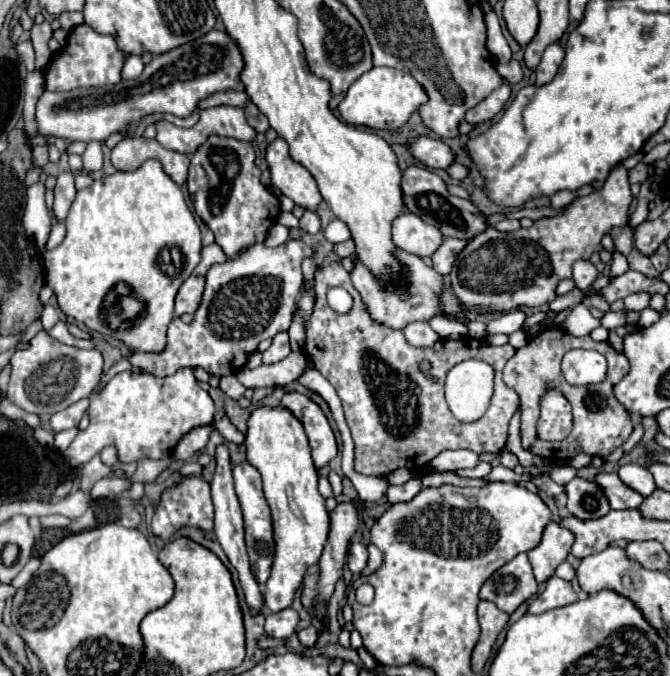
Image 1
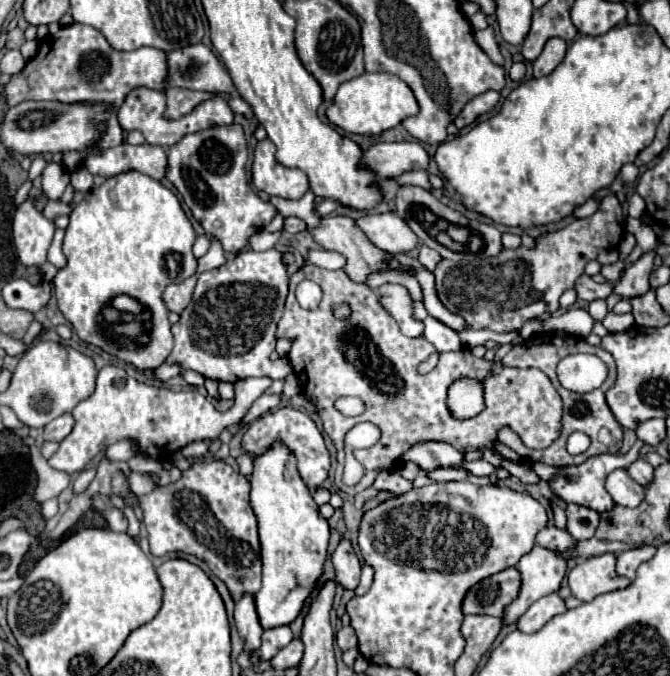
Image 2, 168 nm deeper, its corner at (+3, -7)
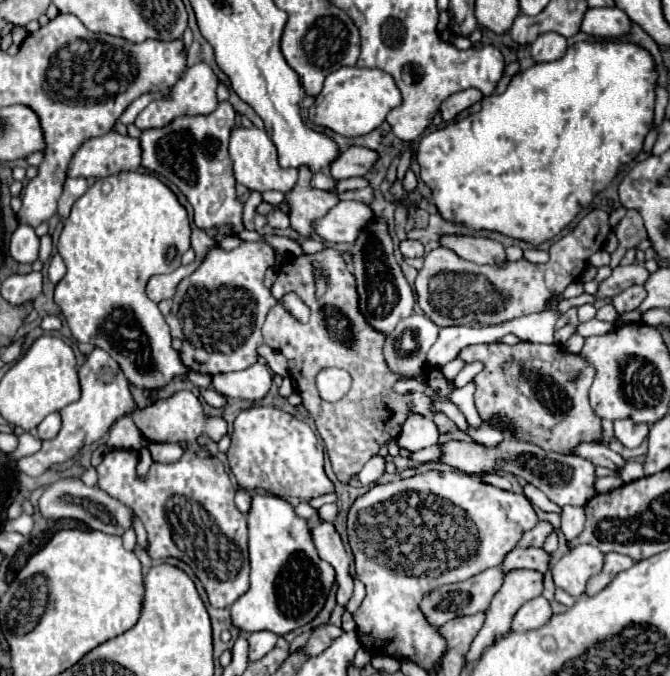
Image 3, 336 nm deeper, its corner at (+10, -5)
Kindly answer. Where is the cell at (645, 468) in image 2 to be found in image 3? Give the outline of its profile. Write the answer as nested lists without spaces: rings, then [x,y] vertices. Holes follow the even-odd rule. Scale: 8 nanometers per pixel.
[[[582,444],[578,446],[578,450],[574,452],[590,462],[594,462],[596,466],[604,466],[604,468],[610,468],[610,470],[622,470],[626,466],[626,460],[618,454],[618,452],[612,452],[606,444]]]

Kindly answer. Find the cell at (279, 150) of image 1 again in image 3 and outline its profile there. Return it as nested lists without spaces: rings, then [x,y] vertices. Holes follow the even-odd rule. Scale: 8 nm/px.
[[[234,128],[234,134],[230,136],[230,158],[234,162],[234,176],[236,182],[244,184],[248,190],[280,190],[290,192],[298,182],[298,170],[296,168],[280,168],[278,156],[272,140],[268,134],[260,128]]]

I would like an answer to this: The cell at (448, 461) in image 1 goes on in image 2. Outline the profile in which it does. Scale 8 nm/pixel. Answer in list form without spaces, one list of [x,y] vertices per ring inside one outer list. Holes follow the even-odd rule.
[[[431,440],[429,444],[415,444],[401,458],[419,464],[421,470],[435,470],[435,468],[461,466],[463,454],[459,450],[455,450],[451,444]]]

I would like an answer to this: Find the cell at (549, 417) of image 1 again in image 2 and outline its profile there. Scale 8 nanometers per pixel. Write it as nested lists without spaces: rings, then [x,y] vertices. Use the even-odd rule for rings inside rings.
[[[305,264],[301,266],[293,276],[289,276],[289,294],[287,294],[287,302],[285,302],[285,312],[277,324],[277,338],[287,338],[291,342],[291,352],[289,352],[289,362],[293,366],[293,372],[297,374],[301,386],[303,386],[303,394],[307,398],[309,404],[313,404],[317,408],[317,414],[323,420],[323,430],[327,432],[327,436],[333,440],[335,448],[337,448],[337,468],[335,468],[335,484],[341,492],[345,494],[359,494],[365,488],[369,488],[375,480],[375,476],[385,470],[385,468],[393,468],[397,464],[397,458],[407,452],[413,444],[417,442],[429,442],[429,440],[441,440],[447,442],[451,446],[455,446],[459,452],[465,450],[477,450],[477,448],[493,448],[493,440],[497,438],[497,430],[503,424],[509,424],[523,440],[525,446],[529,448],[547,448],[553,444],[553,440],[559,436],[561,432],[561,398],[555,392],[555,388],[551,386],[549,378],[545,376],[545,372],[535,370],[535,368],[507,368],[501,362],[493,364],[487,362],[485,358],[475,358],[471,356],[471,352],[467,348],[459,350],[459,352],[441,352],[439,354],[439,362],[437,366],[429,372],[429,374],[419,374],[417,366],[419,362],[427,360],[431,354],[435,354],[435,346],[429,344],[423,336],[419,338],[407,338],[401,334],[401,330],[397,328],[397,322],[389,316],[389,312],[383,310],[383,306],[377,300],[377,294],[363,282],[353,282],[349,280],[349,276],[343,270],[323,270],[317,268],[313,264]],[[301,280],[313,280],[321,286],[323,290],[323,302],[319,304],[319,308],[313,310],[305,310],[297,304],[295,298],[295,288]],[[337,302],[345,302],[351,308],[351,316],[347,320],[339,320],[333,316],[333,308]],[[495,366],[493,376],[489,378],[487,372]],[[461,378],[471,378],[471,380],[481,380],[485,384],[485,410],[483,414],[477,414],[469,420],[457,420],[453,418],[453,414],[449,414],[449,408],[445,404],[445,390],[449,390],[449,384],[461,380]],[[341,396],[359,396],[367,410],[361,416],[343,416],[337,408],[335,408],[335,400]],[[359,422],[373,422],[375,426],[379,426],[381,430],[381,438],[375,446],[365,448],[365,450],[355,450],[353,456],[363,464],[365,468],[365,476],[359,480],[359,484],[355,486],[345,486],[341,476],[343,476],[343,464],[345,464],[345,434]]]

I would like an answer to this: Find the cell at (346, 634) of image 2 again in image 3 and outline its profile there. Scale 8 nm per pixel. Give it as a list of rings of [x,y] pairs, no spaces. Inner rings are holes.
[[[326,624],[324,628],[316,628],[314,630],[314,634],[312,634],[312,638],[308,640],[308,644],[306,644],[306,652],[312,656],[312,654],[320,654],[320,652],[324,652],[336,638],[340,638],[344,634],[344,630],[342,628],[338,628],[338,626],[334,626],[334,624]]]

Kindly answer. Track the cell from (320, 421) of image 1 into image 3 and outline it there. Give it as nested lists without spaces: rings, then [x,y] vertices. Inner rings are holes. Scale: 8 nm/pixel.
[[[274,406],[248,408],[234,420],[232,446],[228,450],[230,470],[246,490],[262,490],[282,498],[312,500],[334,492],[334,484],[324,474],[324,450],[312,428],[290,412]]]

